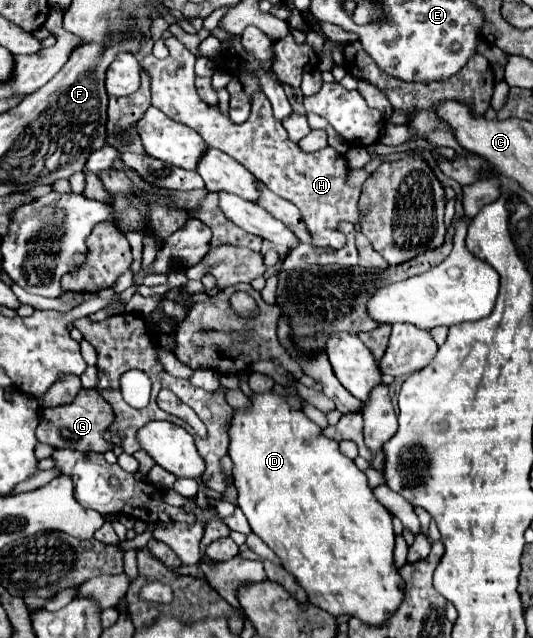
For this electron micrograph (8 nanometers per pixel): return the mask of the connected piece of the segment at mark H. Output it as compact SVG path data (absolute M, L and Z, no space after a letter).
M169 38L169 56L165 60L155 58L153 54L145 58L143 68L151 74L151 92L153 106L165 112L175 122L187 124L195 128L203 136L203 140L217 148L237 162L241 162L259 182L263 182L277 196L293 202L307 222L307 228L313 238L313 246L339 250L347 244L343 232L339 232L341 222L349 222L353 226L361 224L363 210L359 208L359 198L363 194L361 186L349 186L347 174L349 166L343 154L333 150L317 150L313 154L305 154L299 150L295 142L289 140L287 130L279 120L275 120L271 104L263 92L251 94L251 116L245 124L235 124L229 116L219 110L211 110L207 102L203 102L195 90L195 56L175 38Z

